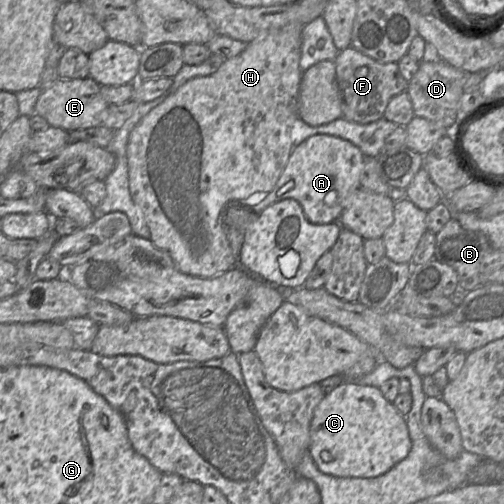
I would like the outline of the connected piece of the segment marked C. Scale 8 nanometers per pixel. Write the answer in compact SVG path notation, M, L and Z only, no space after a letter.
M346 381L328 390L314 410L310 423L308 453L317 468L335 477L373 478L389 471L410 452L412 442L405 416L400 414L392 402L385 399L378 387Z

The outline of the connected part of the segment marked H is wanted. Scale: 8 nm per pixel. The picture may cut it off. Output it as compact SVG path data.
M291 22L248 43L244 51L226 59L215 73L192 78L179 87L175 93L147 113L129 134L126 155L132 200L143 214L152 243L158 249L167 252L182 273L194 277L212 278L237 265L237 256L233 253L225 232L225 224L227 225L232 214L229 207L239 202L242 203L241 206L246 207L256 199L264 198L273 189L288 162L295 147L291 139L291 128L295 120L299 118L299 91L303 73L300 68L303 28L304 24Z

